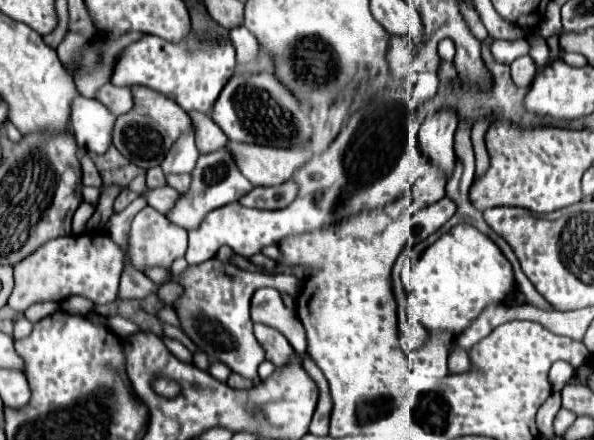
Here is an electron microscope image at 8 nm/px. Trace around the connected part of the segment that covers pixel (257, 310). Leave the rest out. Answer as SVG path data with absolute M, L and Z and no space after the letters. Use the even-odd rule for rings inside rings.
M259 288L251 298L251 320L279 330L297 354L307 352L307 336L295 311L281 302L275 288Z

